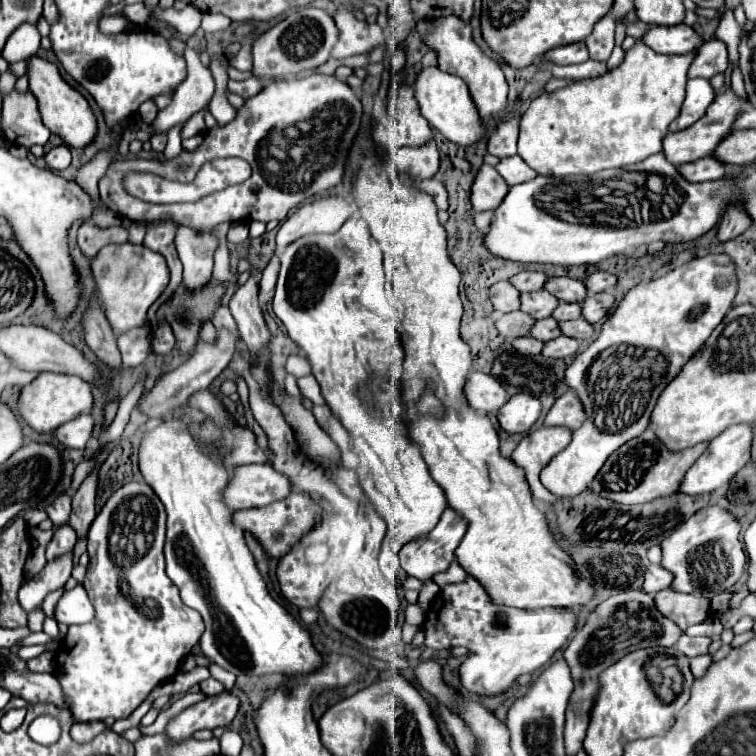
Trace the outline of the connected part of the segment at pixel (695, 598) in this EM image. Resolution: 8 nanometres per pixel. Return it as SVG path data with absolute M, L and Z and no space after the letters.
M664 589L654 595L654 603L664 617L670 617L682 631L710 617L710 599L704 595L684 595Z

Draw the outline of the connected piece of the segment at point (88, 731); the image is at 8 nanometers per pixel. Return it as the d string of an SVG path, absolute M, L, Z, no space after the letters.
M88 721L88 723L74 723L70 735L76 743L88 743L102 731L106 731L104 721Z

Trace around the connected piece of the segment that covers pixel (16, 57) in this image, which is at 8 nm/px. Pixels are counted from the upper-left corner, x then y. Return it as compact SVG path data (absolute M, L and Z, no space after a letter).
M26 23L26 25L20 25L10 35L10 39L4 45L2 57L8 63L16 63L16 61L22 61L22 59L34 55L38 49L40 49L40 33L34 25Z

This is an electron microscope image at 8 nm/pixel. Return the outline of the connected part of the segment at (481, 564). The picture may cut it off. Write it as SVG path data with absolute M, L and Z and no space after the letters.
M376 155L370 169L356 169L352 183L352 197L360 211L360 217L368 223L372 237L378 241L380 251L384 253L384 289L378 293L362 293L364 303L372 313L382 317L390 327L398 329L402 345L406 351L404 357L404 399L410 403L422 395L426 381L434 381L434 393L446 405L446 417L418 417L410 425L410 437L420 445L422 457L428 465L432 479L446 491L448 503L456 509L468 523L468 531L458 545L460 565L472 573L488 591L488 595L502 605L530 609L530 607L580 607L594 597L594 587L590 581L578 577L570 555L562 551L544 519L544 513L532 503L528 483L524 481L522 469L518 469L510 459L502 457L498 451L498 433L492 427L488 417L478 415L464 401L464 383L472 367L470 347L460 339L460 319L462 319L462 301L458 297L460 271L448 259L446 253L446 231L438 221L438 209L432 197L416 189L414 181L398 173L392 159L386 155Z

